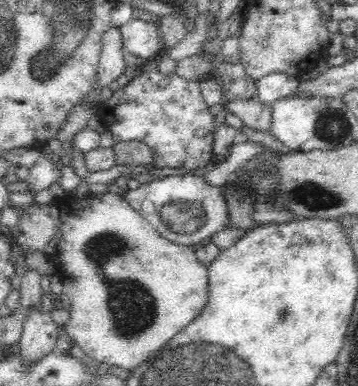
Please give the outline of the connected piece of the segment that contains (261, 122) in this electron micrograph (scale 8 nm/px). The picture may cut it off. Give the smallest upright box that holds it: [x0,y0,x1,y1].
[224,98,272,134]

